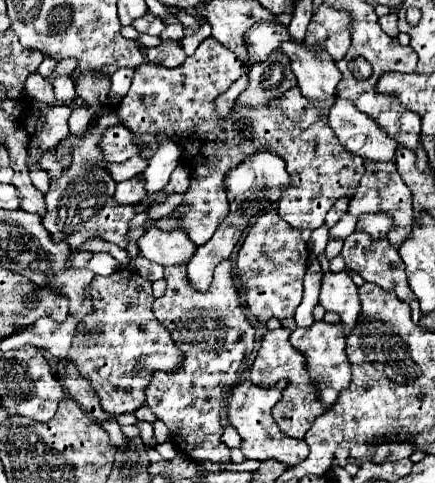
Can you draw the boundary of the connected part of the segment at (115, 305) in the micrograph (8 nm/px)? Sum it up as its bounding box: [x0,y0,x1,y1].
[69,268,183,414]

